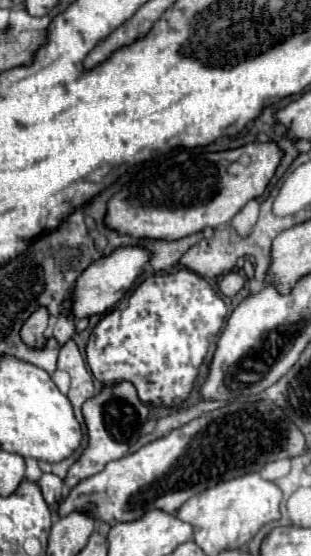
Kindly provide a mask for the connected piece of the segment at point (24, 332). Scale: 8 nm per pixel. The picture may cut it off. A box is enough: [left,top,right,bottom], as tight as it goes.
[21,309,49,347]

